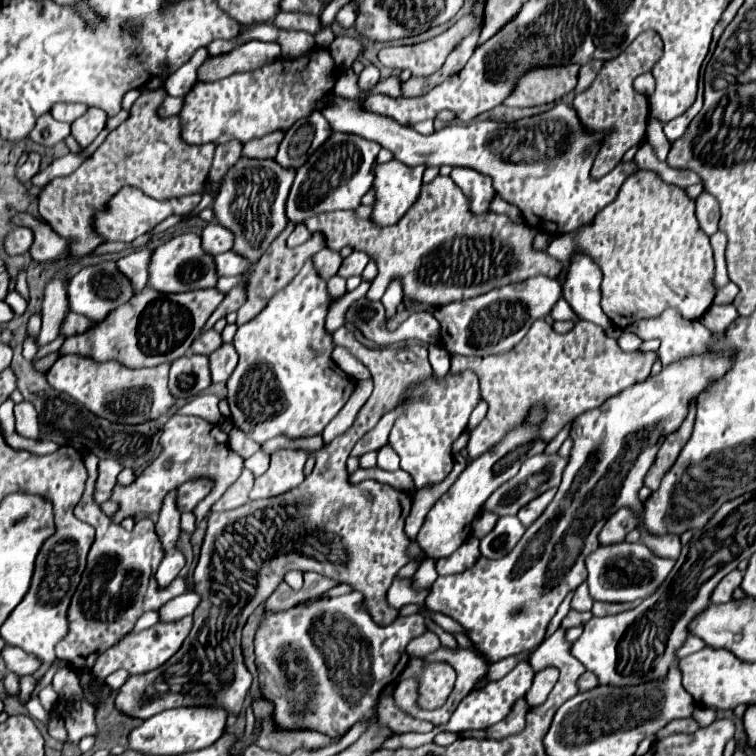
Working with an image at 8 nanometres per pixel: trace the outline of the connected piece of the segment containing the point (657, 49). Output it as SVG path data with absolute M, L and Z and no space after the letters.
M647 30L641 36L637 36L633 44L627 50L623 50L617 58L605 62L605 66L601 68L601 74L597 74L597 78L591 82L589 90L575 96L573 108L577 110L581 122L589 130L613 130L609 136L604 138L605 144L601 146L595 158L595 164L591 170L593 178L601 178L609 170L613 170L621 162L623 154L645 138L645 130L649 122L649 102L645 96L641 96L633 88L633 80L639 74L649 72L653 64L657 62L657 58L661 58L661 54L663 54L661 38L657 38L657 32Z

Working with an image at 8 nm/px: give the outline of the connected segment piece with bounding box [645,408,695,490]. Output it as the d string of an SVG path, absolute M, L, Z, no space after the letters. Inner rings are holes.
M691 408L689 410L689 416L685 418L685 422L681 424L681 428L673 434L669 434L669 438L665 438L659 454L657 454L657 460L653 464L653 468L647 472L645 476L645 484L651 488L651 490L657 490L659 488L659 482L661 478L665 476L665 472L671 468L671 464L675 462L675 458L679 456L679 452L683 450L683 446L687 444L687 440L691 438L691 430L693 430L693 418L695 418L695 410Z

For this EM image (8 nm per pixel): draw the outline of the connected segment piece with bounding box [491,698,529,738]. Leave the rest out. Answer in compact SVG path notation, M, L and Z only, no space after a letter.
M519 698L515 704L513 704L513 710L505 716L505 720L497 722L491 726L491 738L505 738L505 736L511 736L511 734L517 734L525 728L525 714L527 714L529 706L523 698Z

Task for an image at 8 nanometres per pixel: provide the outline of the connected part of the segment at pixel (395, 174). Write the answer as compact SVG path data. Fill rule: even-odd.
M399 160L377 166L373 182L377 202L371 216L377 226L393 226L393 222L397 222L415 204L419 198L423 172L425 166L407 166Z

